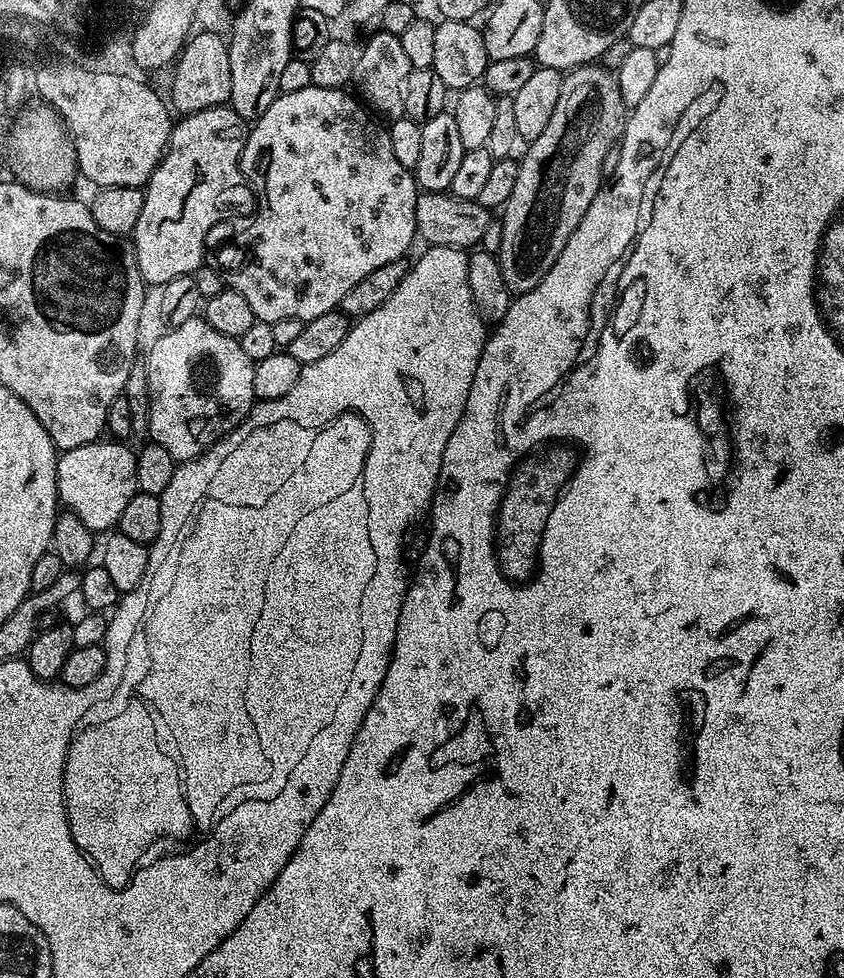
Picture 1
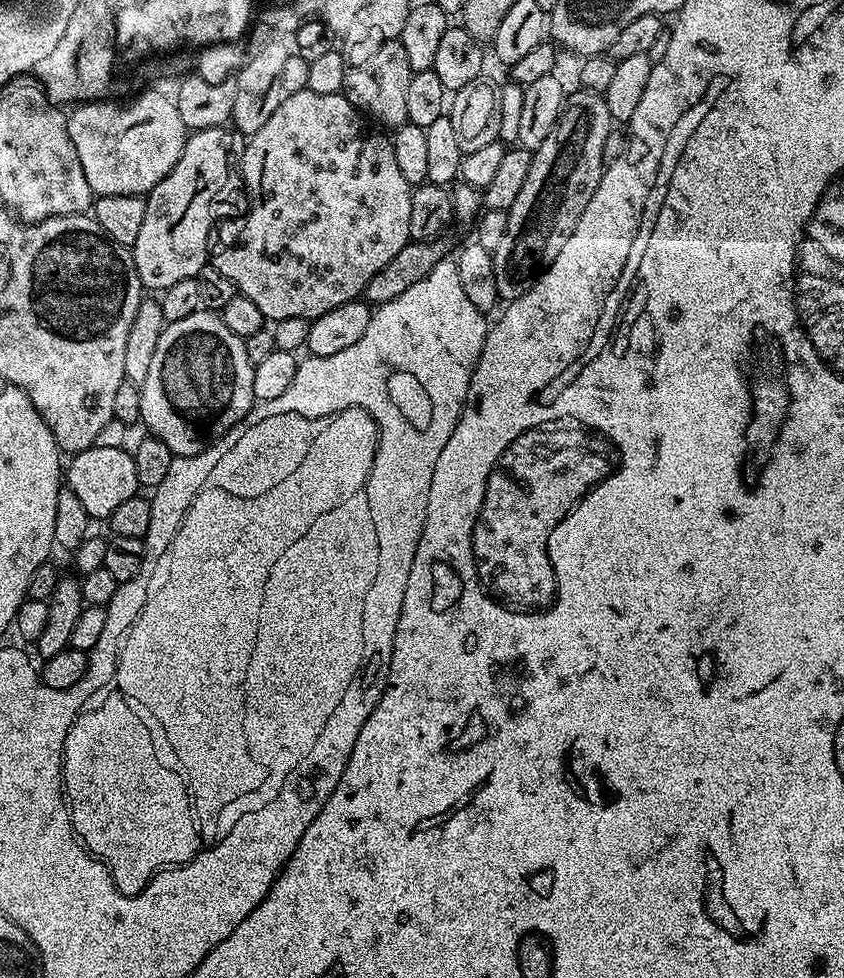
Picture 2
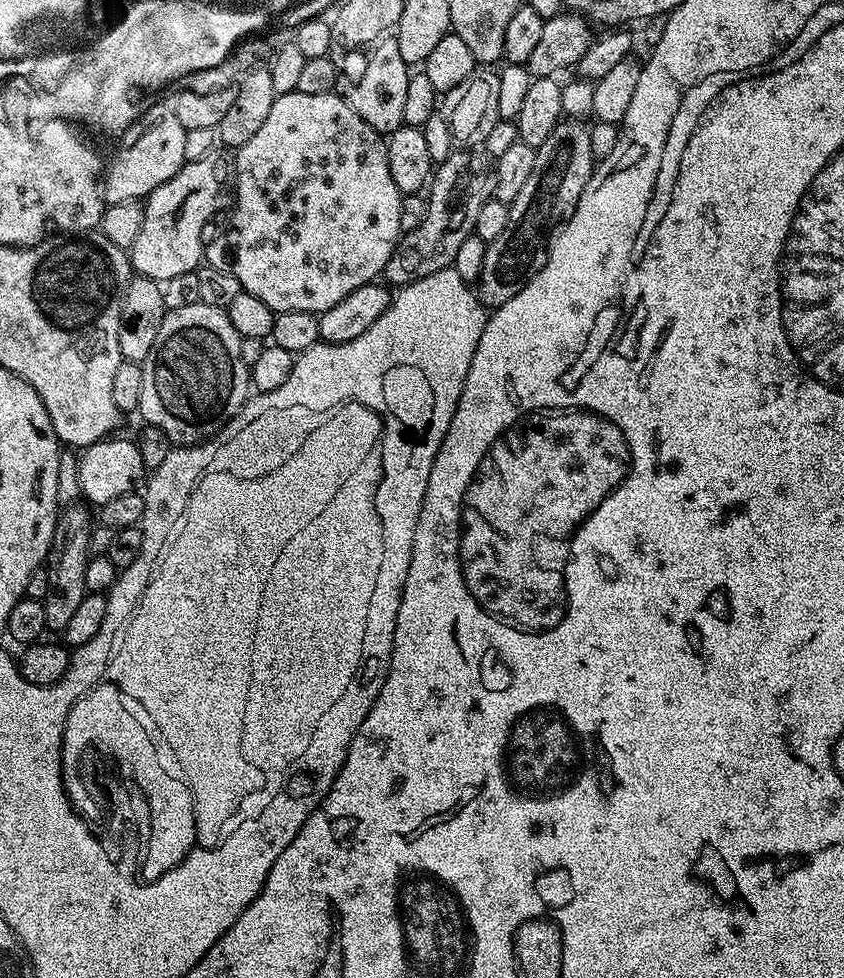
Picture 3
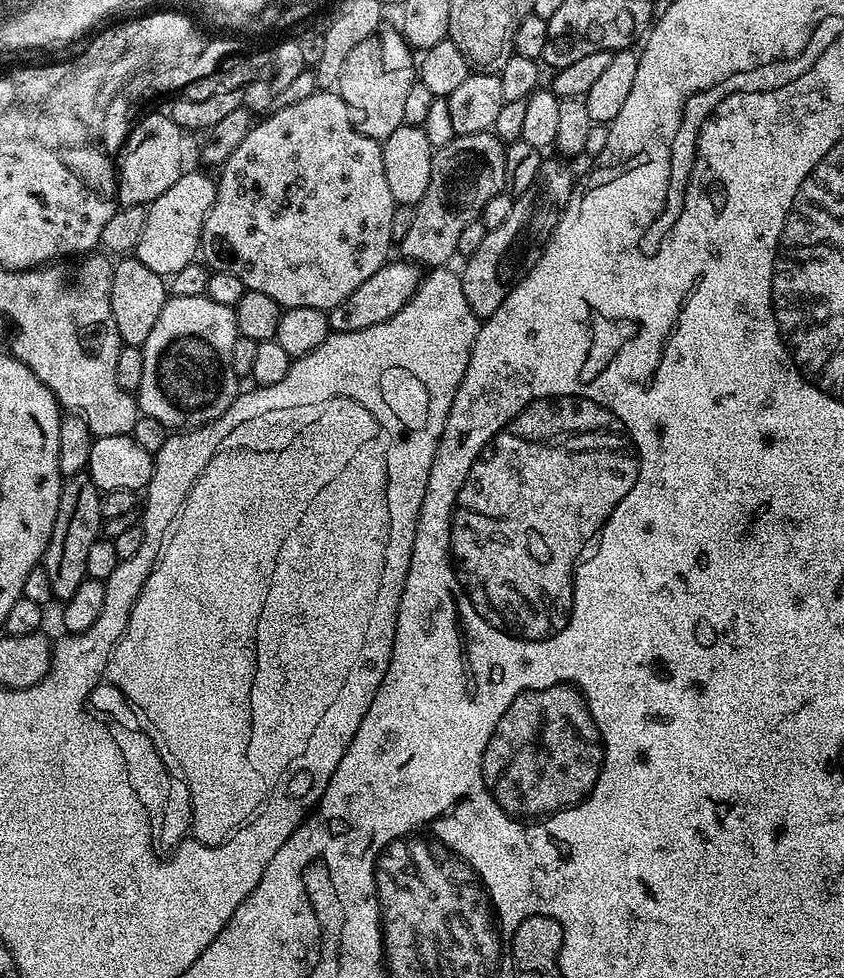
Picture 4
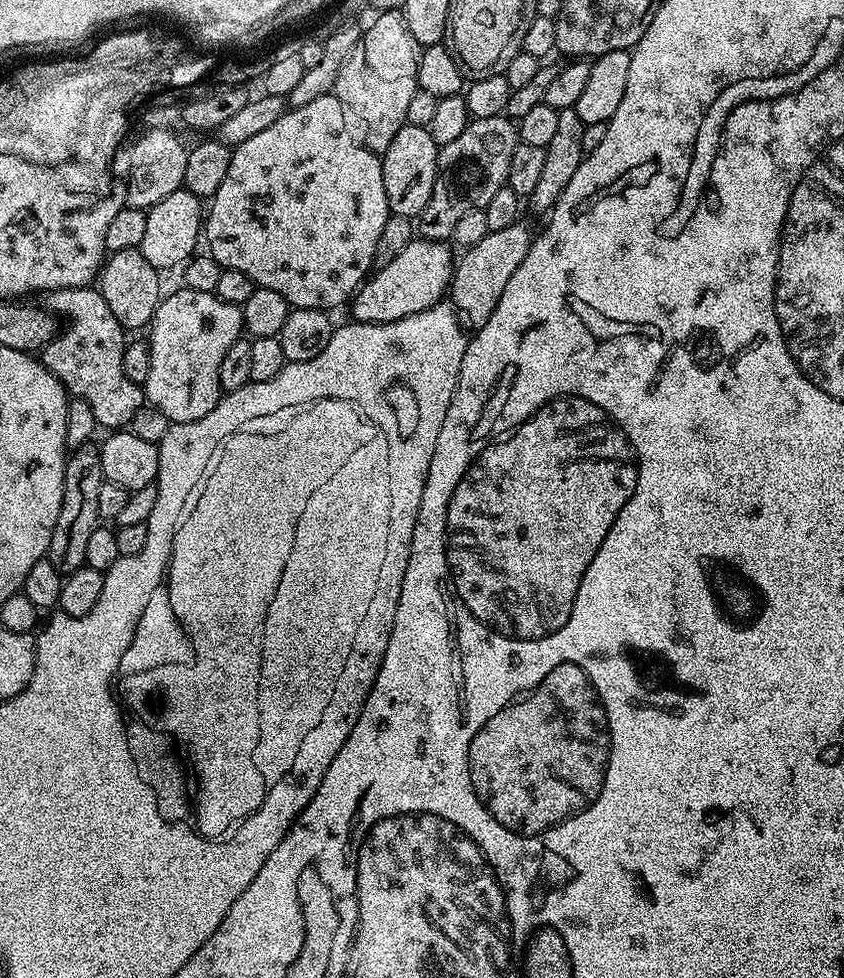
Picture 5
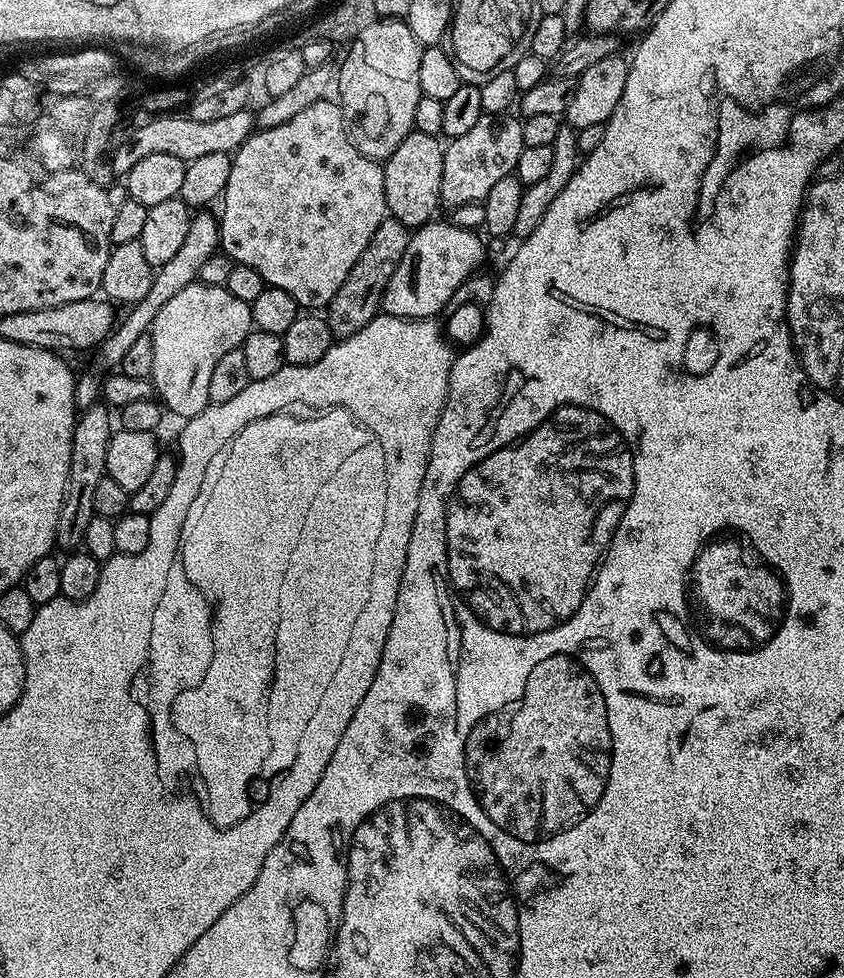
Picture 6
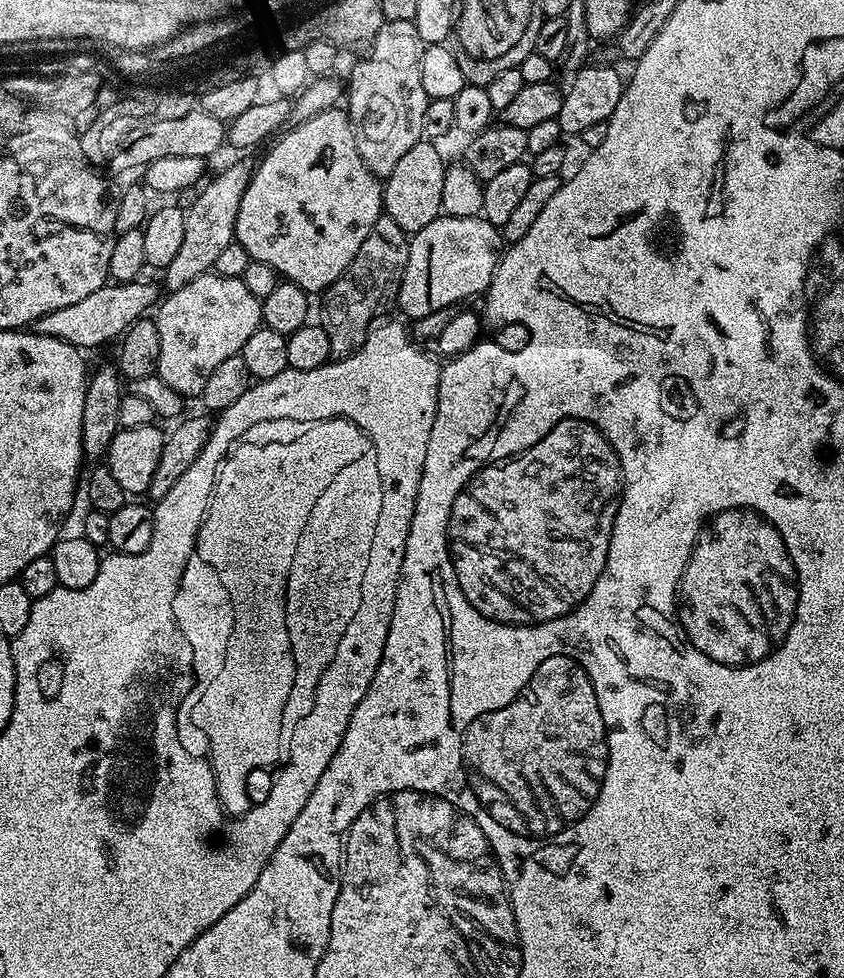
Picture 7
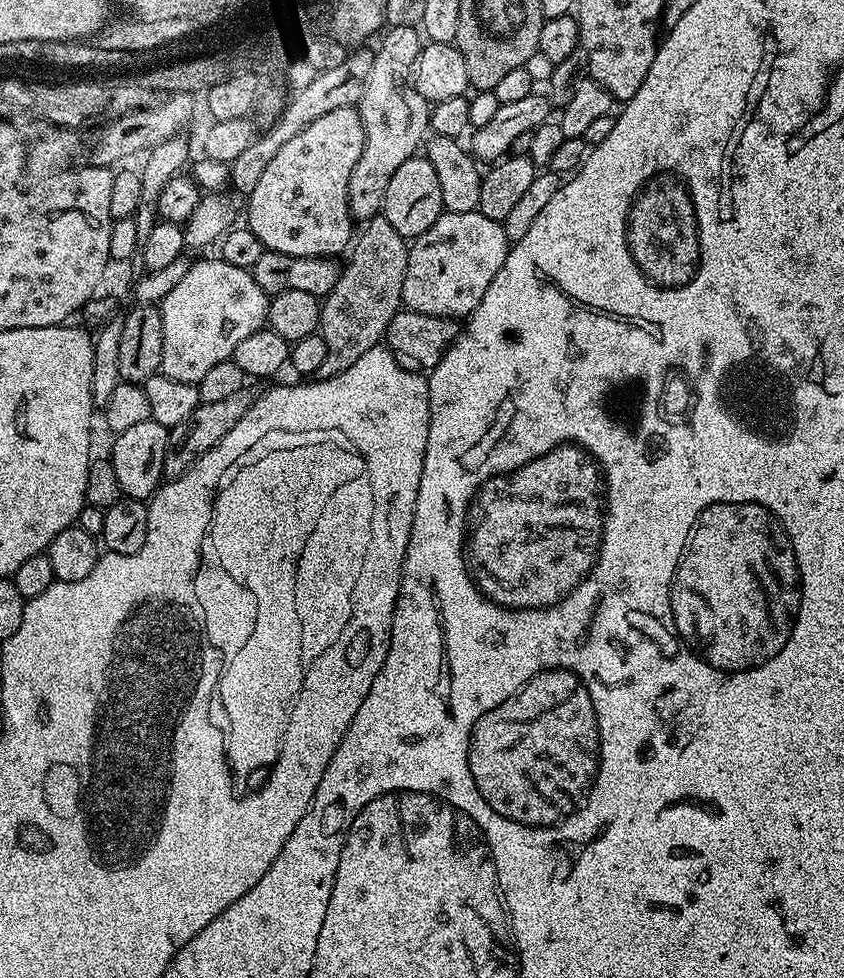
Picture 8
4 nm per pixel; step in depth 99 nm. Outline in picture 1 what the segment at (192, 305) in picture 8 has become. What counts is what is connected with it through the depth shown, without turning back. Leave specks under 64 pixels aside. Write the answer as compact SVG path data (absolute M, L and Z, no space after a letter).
M193 318L182 322L176 328L168 328L165 336L160 336L156 340L156 345L152 348L152 353L148 356L146 367L148 369L148 396L149 396L149 434L151 443L162 446L162 450L170 450L170 454L177 462L192 460L195 456L200 456L207 448L220 442L222 437L243 424L248 417L249 410L254 403L254 362L246 354L242 354L242 346L239 339L226 334L218 334L214 326L210 326L203 318Z

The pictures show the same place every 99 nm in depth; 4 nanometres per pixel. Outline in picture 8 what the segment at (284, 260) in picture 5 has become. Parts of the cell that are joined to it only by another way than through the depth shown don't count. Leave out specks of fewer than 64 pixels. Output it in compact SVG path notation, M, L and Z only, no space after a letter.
M355 107L342 110L330 110L330 114L322 114L302 134L290 138L270 166L262 170L262 178L247 193L248 220L246 226L260 239L269 252L281 252L287 256L304 256L307 260L317 258L336 258L339 252L349 247L354 240L354 221L348 205L348 187L350 186L350 170L354 170L354 162L362 154L364 131L359 111Z

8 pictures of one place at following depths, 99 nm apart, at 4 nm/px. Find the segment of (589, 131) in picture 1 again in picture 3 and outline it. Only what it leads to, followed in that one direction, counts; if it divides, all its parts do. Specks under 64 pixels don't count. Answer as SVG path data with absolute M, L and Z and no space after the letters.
M561 119L550 138L536 149L534 171L522 185L518 198L508 205L510 222L506 222L506 230L488 244L486 262L482 262L478 295L481 304L489 309L495 310L510 302L514 294L528 285L535 272L542 270L548 257L550 237L574 214L594 167L589 129L589 125L579 119Z

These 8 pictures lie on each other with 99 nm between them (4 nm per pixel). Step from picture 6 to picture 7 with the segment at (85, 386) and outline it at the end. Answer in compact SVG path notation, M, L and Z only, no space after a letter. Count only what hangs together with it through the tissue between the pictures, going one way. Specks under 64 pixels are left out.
M236 160L229 168L222 169L212 181L209 179L195 193L197 196L193 198L192 205L187 205L184 213L186 231L182 238L182 246L162 272L165 289L175 290L186 286L186 282L194 282L194 278L207 276L215 269L220 252L226 250L226 246L233 244L236 239L238 206L242 202L242 194L246 194L246 186L253 171L253 161Z

